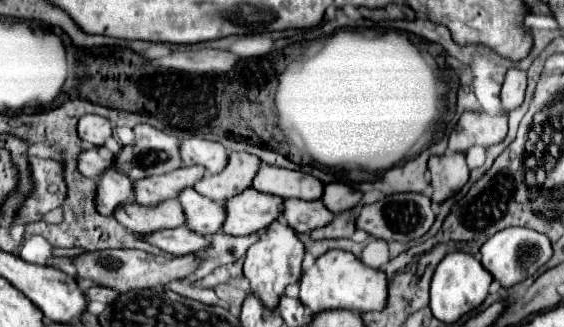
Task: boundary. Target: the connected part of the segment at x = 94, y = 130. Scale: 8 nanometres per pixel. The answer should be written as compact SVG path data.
M87 114L79 120L79 136L81 140L93 144L93 146L103 146L107 138L111 138L113 128L107 118Z

